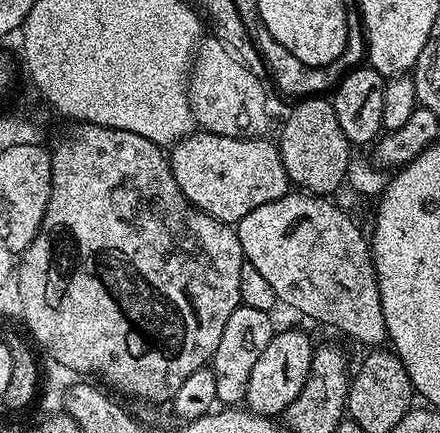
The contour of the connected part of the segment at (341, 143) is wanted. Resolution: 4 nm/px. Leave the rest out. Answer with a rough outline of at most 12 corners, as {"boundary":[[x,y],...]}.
{"boundary":[[327,97],[297,101],[278,137],[289,183],[332,196],[350,143]]}

